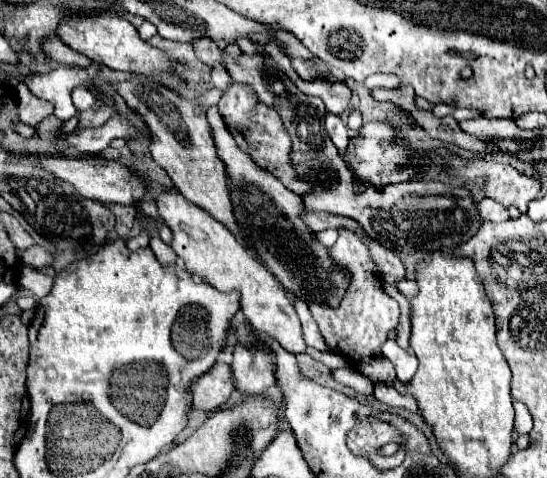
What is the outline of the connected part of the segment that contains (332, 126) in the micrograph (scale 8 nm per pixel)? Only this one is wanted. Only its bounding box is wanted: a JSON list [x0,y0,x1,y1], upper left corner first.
[326,113,350,153]

